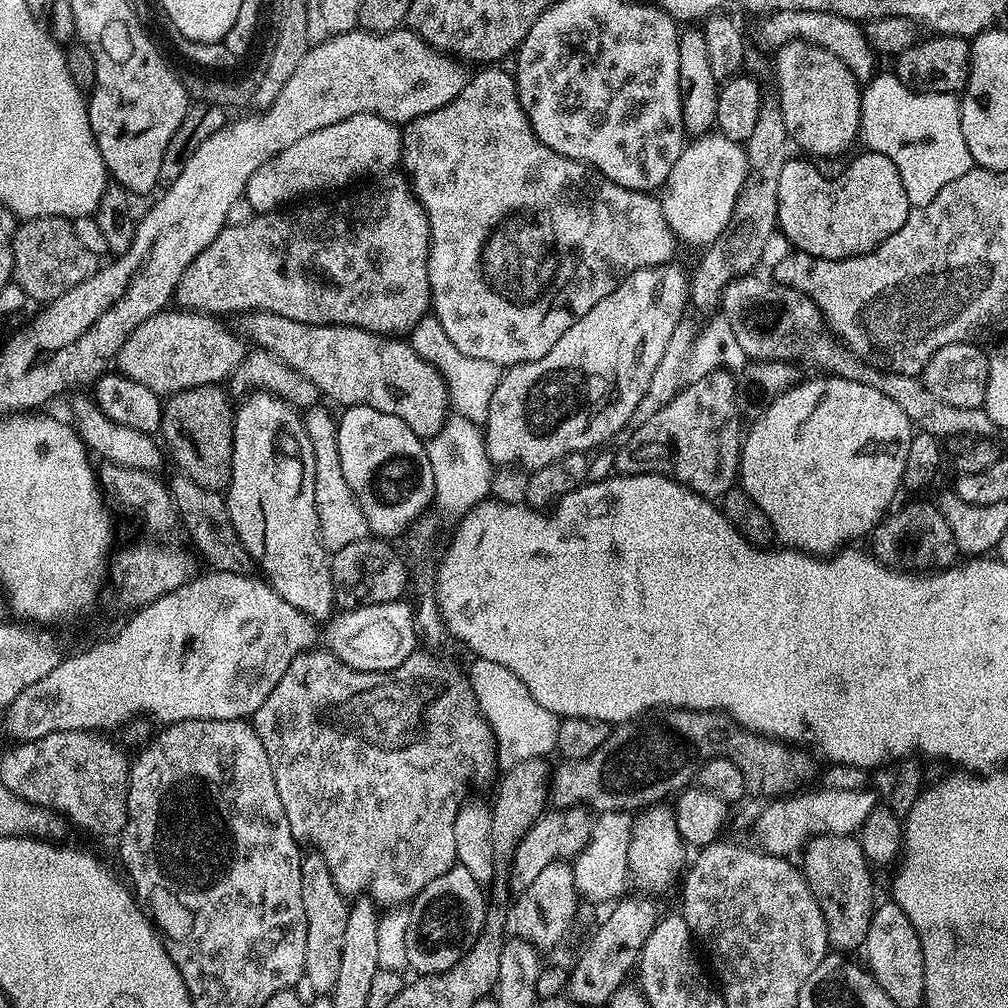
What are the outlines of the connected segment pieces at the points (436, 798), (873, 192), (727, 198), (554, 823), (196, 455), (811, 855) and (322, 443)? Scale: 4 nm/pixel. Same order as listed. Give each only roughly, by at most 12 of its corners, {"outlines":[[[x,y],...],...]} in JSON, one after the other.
{"outlines":[[[297,654],[250,723],[340,893],[405,905],[497,771],[469,677]],[[861,153],[840,180],[811,159],[778,177],[795,251],[865,256],[906,222],[898,168]],[[689,139],[658,192],[677,241],[726,232],[746,176],[743,143]],[[553,807],[526,830],[514,852],[513,893],[528,889],[555,860],[577,857],[593,813]],[[207,384],[163,401],[176,468],[210,491],[232,481],[234,404]],[[855,835],[813,836],[804,880],[829,945],[859,949],[878,900]],[[309,419],[320,544],[369,535],[342,474],[337,421]]]}

